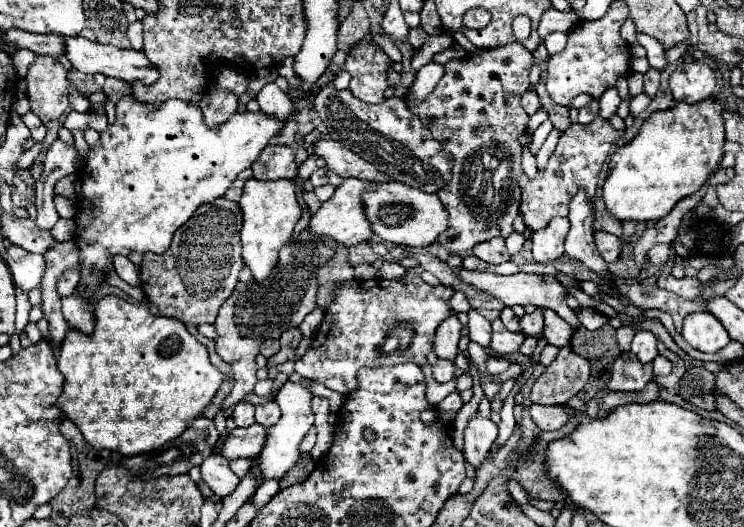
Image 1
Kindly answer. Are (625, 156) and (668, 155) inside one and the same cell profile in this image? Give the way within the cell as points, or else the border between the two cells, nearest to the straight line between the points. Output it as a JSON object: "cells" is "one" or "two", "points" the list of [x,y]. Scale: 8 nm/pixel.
{"cells":"one","points":[[647,148]]}

